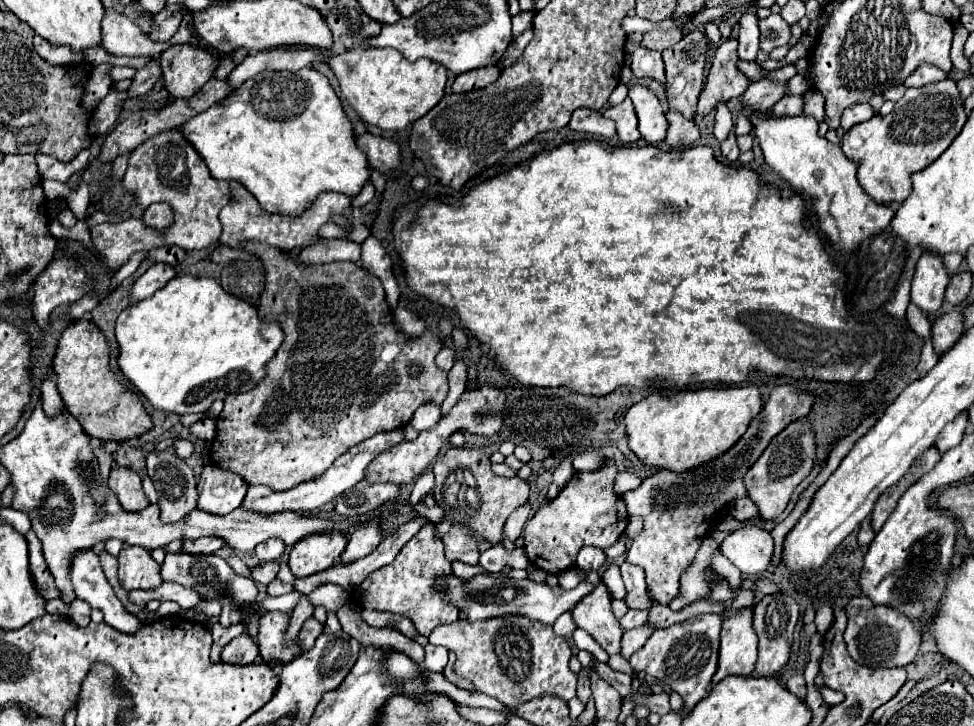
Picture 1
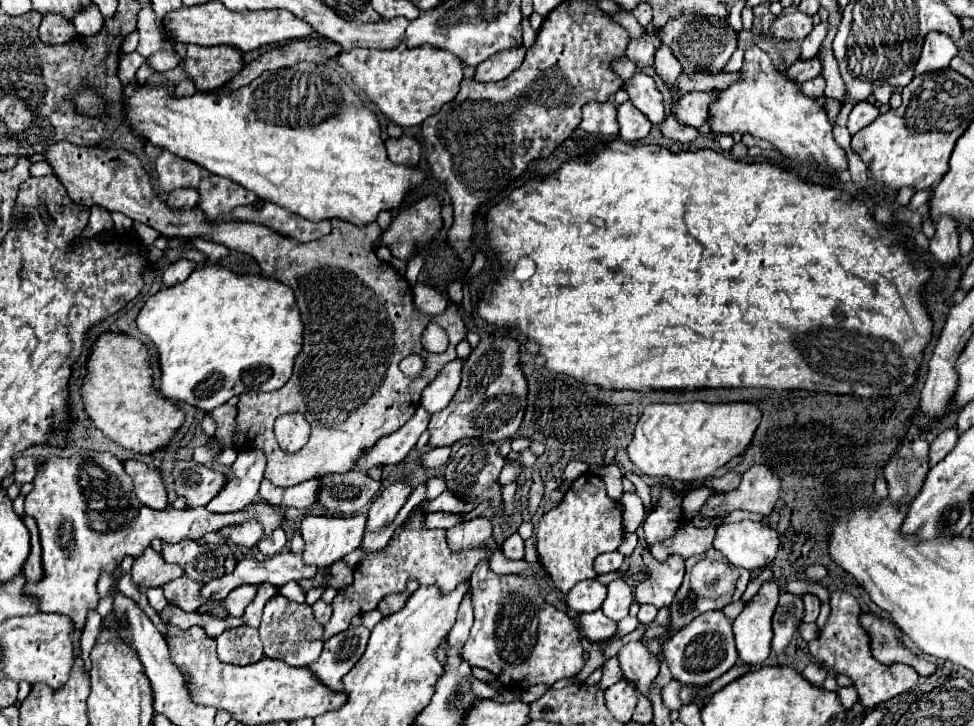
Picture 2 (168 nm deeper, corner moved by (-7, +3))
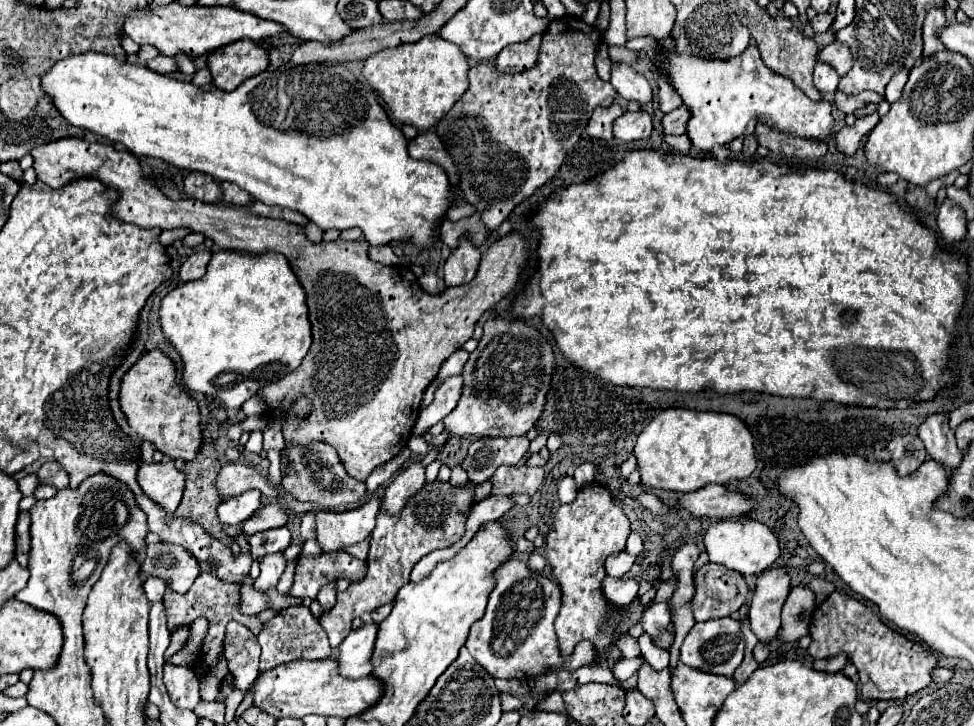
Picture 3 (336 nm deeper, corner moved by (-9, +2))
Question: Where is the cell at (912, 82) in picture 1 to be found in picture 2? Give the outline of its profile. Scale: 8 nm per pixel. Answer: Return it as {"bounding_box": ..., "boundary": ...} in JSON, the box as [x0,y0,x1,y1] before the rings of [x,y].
{"bounding_box":[916,31,958,73],"boundary":[[[930,31],[924,39],[922,55],[916,63],[916,73],[926,73],[934,69],[944,69],[950,65],[950,61],[958,55],[956,43],[940,31]]]}

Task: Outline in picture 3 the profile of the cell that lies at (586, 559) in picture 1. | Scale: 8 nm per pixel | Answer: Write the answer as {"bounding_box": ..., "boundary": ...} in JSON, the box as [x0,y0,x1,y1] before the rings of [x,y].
{"bounding_box":[606,552,636,578],"boundary":[[[616,552],[616,554],[606,558],[606,574],[614,576],[614,578],[620,578],[620,576],[630,572],[634,562],[636,562],[636,558],[630,556],[628,552]]]}

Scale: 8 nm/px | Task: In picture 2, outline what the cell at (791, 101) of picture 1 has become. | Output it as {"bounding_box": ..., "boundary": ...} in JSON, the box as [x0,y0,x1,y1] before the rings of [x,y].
{"bounding_box":[800,77,826,99],"boundary":[[[814,77],[814,79],[810,79],[810,81],[806,81],[806,83],[802,83],[800,85],[800,89],[802,89],[802,93],[806,95],[806,97],[812,97],[812,99],[820,99],[822,95],[824,95],[824,85],[826,85],[826,81],[824,81],[824,77]]]}

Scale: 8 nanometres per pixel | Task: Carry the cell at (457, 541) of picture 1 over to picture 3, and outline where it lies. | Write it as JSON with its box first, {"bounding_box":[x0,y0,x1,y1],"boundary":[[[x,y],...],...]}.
{"bounding_box":[466,560,600,680],"boundary":[[[508,560],[494,574],[496,586],[490,594],[486,612],[472,624],[466,648],[474,660],[494,678],[532,680],[556,670],[578,670],[600,662],[592,642],[578,644],[572,656],[562,656],[554,620],[560,612],[560,588],[546,576],[532,572],[522,560]]]}

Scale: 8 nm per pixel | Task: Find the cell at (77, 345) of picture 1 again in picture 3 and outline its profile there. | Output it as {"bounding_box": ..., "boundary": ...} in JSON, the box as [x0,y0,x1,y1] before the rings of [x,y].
{"bounding_box":[120,350,200,460],"boundary":[[[150,350],[146,354],[142,354],[138,358],[138,362],[134,366],[130,366],[130,370],[122,376],[120,380],[120,410],[124,410],[124,416],[130,424],[130,428],[140,434],[144,440],[150,440],[156,450],[160,450],[162,454],[166,454],[168,458],[176,460],[192,460],[200,448],[200,410],[196,400],[192,400],[184,386],[178,382],[176,384],[176,368],[170,362],[168,356],[164,356],[160,350]]]}

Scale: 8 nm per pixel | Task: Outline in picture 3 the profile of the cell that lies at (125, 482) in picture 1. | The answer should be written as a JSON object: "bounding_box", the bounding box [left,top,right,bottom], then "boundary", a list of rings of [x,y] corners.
{"bounding_box":[136,460,184,514],"boundary":[[[172,460],[140,464],[136,480],[142,492],[168,514],[172,514],[180,504],[184,492],[184,474],[174,468]]]}

